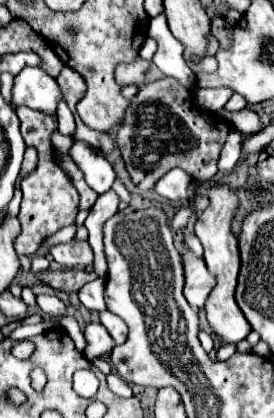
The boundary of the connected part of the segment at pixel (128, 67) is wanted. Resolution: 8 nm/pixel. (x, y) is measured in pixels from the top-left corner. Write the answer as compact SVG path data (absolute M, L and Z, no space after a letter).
M137 58L135 62L129 64L119 64L115 70L115 80L119 86L129 86L129 84L141 84L145 78L145 72L149 68L149 62L143 58Z

